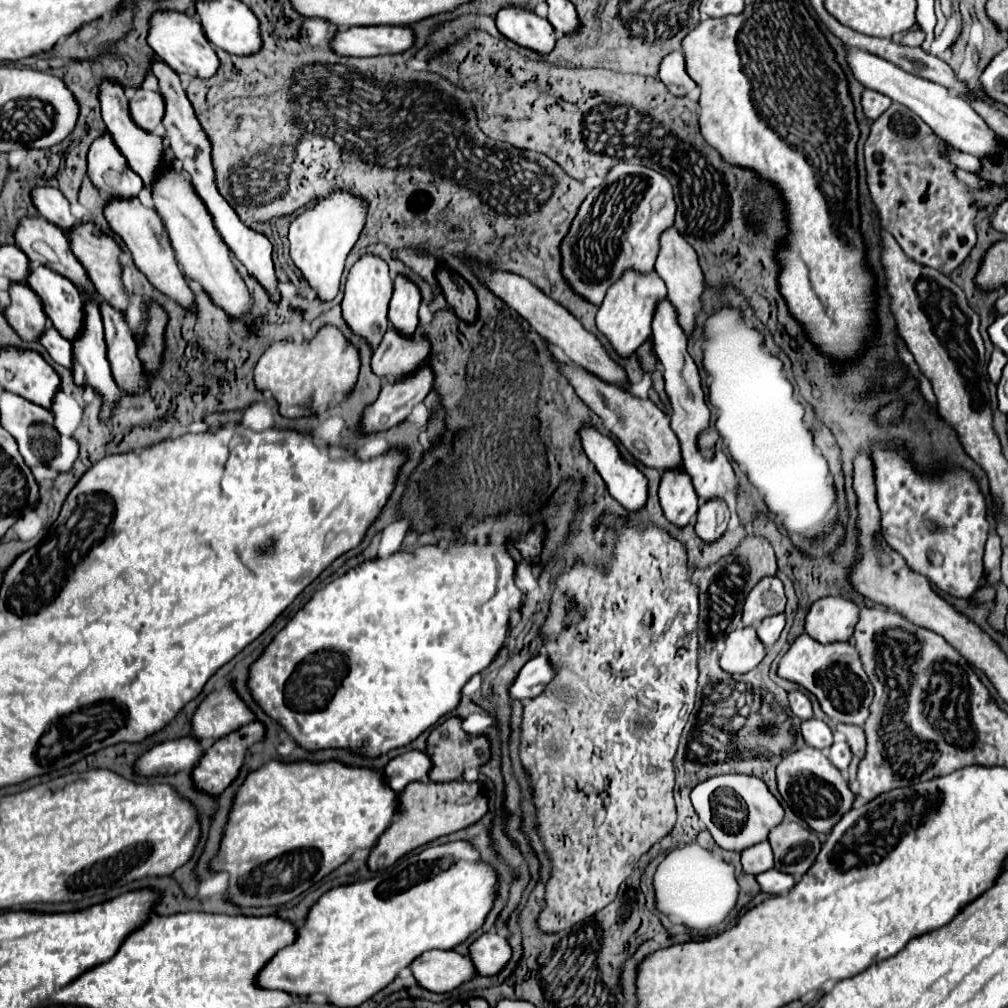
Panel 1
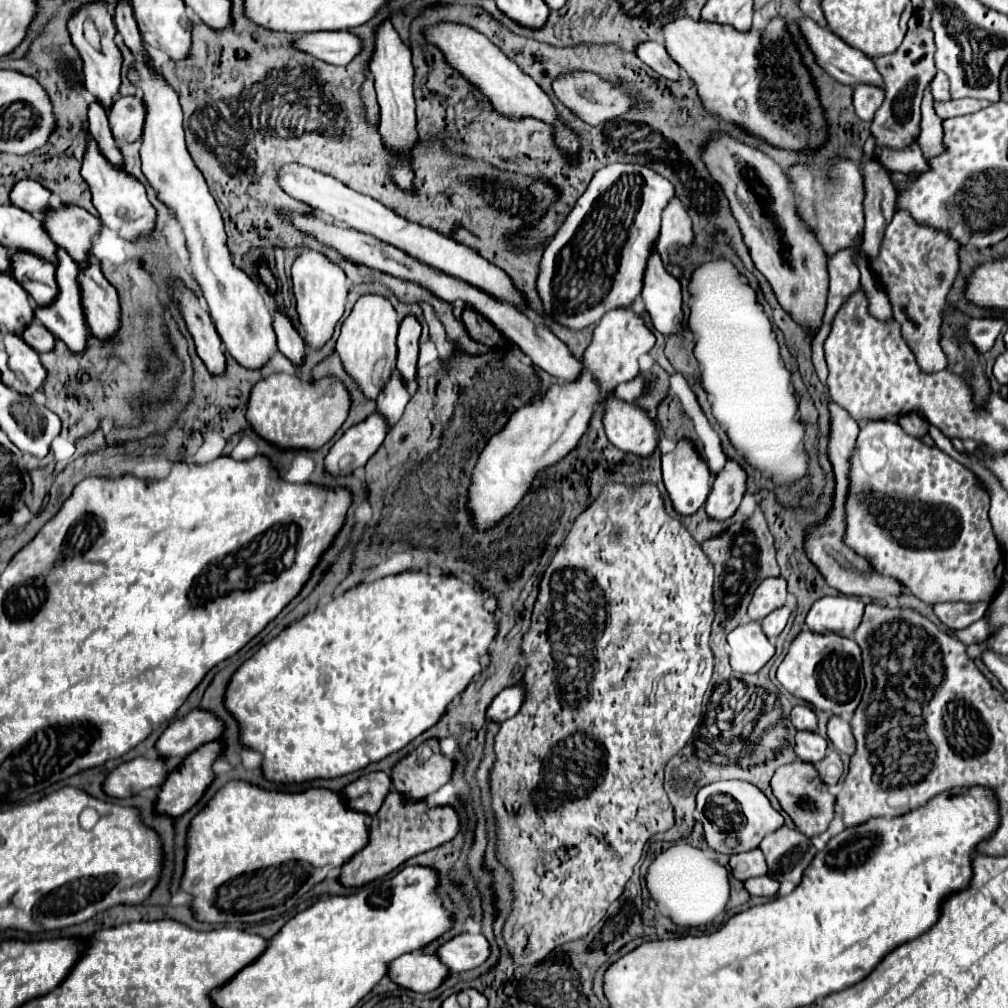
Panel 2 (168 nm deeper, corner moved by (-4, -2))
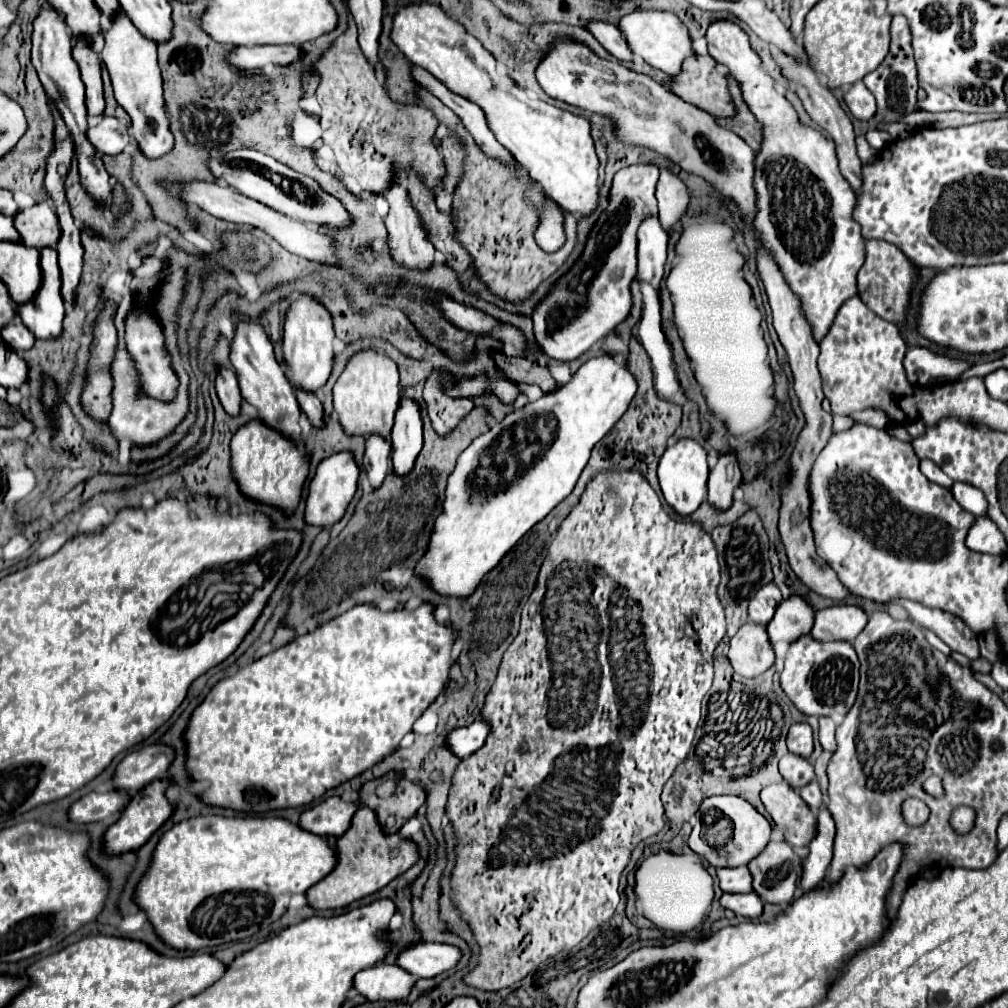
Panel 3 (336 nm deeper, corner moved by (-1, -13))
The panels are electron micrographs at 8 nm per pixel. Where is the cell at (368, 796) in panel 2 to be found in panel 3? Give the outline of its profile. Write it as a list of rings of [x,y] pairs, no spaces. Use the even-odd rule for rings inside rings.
[[[328,797],[300,813],[300,827],[308,833],[316,833],[320,837],[340,837],[348,827],[350,819],[356,813],[356,803],[346,803],[340,797]]]

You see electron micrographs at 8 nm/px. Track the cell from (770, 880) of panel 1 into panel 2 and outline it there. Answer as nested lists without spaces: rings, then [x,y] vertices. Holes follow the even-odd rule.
[[[767,874],[765,876],[759,876],[759,878],[749,878],[745,882],[745,888],[751,896],[775,896],[779,892],[779,882],[775,882],[773,878],[769,878]]]

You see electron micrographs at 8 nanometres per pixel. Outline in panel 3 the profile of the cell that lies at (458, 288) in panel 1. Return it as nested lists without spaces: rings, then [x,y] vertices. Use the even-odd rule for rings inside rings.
[[[494,353],[494,361],[498,369],[506,371],[506,377],[516,383],[526,383],[526,385],[538,385],[544,393],[552,393],[558,389],[558,383],[550,375],[548,367],[542,367],[534,361],[528,359],[514,359],[506,357],[504,353]]]

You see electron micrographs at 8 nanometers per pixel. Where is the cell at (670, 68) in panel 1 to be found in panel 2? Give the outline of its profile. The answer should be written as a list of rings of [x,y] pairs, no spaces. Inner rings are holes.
[[[643,42],[639,44],[637,52],[639,60],[643,60],[647,66],[651,66],[659,76],[675,82],[683,78],[683,70],[673,62],[673,58],[667,54],[665,46],[659,42]]]

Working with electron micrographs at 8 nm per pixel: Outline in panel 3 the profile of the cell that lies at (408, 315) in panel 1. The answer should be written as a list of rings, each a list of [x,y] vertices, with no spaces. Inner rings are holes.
[[[402,399],[392,427],[390,443],[392,443],[392,471],[396,475],[410,473],[422,449],[420,409],[418,403],[414,403],[412,399]]]

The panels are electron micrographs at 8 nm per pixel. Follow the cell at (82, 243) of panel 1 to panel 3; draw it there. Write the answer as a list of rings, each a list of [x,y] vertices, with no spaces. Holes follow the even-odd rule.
[[[46,201],[22,209],[14,217],[14,225],[26,247],[36,247],[36,249],[54,247],[60,239],[58,217],[54,213],[54,207]]]

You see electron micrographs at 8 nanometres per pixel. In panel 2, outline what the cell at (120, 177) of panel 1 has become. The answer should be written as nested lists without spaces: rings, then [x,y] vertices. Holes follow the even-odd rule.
[[[91,102],[89,106],[89,132],[93,140],[97,142],[101,154],[111,162],[117,170],[125,170],[125,160],[115,144],[115,138],[111,134],[111,128],[107,124],[107,112],[99,102]]]

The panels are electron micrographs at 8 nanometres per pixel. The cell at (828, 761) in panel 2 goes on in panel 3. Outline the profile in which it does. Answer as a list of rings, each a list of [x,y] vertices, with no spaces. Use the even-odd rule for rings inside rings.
[[[816,781],[808,783],[806,787],[802,787],[800,789],[800,797],[806,801],[808,807],[812,807],[814,813],[818,813],[818,809],[824,805],[824,795],[822,795],[822,791],[820,791],[820,787],[818,787]]]

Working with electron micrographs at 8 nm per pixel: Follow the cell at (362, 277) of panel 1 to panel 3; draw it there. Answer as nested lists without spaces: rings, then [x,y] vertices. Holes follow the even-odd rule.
[[[360,353],[350,359],[344,373],[334,385],[334,411],[348,437],[390,437],[396,409],[400,407],[400,385],[396,363],[378,353]]]

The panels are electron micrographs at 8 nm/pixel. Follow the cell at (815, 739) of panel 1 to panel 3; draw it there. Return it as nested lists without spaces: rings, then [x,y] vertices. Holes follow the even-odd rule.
[[[788,753],[780,759],[780,775],[784,777],[784,781],[788,781],[788,785],[794,785],[794,789],[798,791],[814,779],[814,769],[806,759]]]

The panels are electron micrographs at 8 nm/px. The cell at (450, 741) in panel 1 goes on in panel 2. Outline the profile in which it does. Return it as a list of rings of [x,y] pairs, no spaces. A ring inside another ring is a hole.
[[[433,752],[425,764],[417,764],[415,756],[409,756],[391,770],[393,790],[405,794],[407,800],[427,798],[451,780],[453,768],[455,760],[441,752]]]

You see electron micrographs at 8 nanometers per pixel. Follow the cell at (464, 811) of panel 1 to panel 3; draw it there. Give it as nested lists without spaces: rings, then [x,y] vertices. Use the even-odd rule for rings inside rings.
[[[368,807],[358,809],[356,817],[352,817],[350,829],[334,841],[334,847],[338,853],[336,869],[332,869],[328,877],[324,877],[312,889],[306,891],[306,899],[312,909],[346,907],[352,901],[358,901],[380,891],[384,885],[388,885],[392,879],[402,875],[418,861],[416,845],[406,839],[400,839],[398,835],[384,835],[376,821],[374,811]]]

